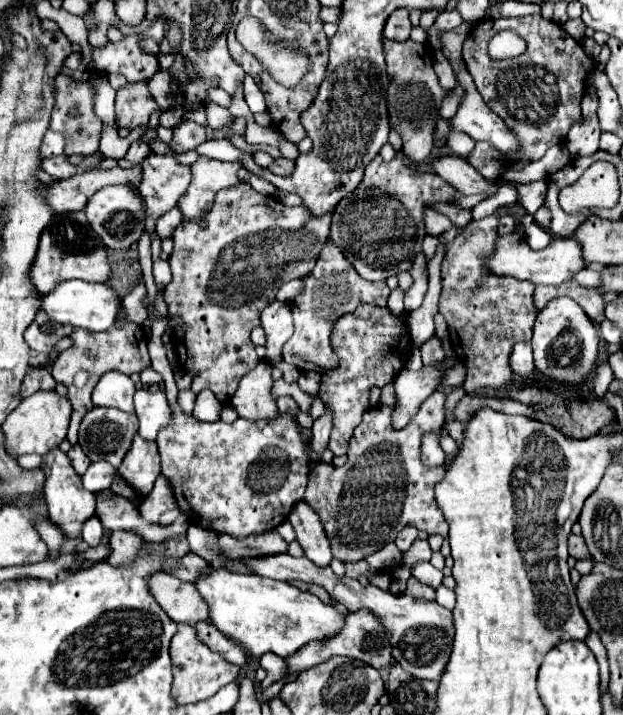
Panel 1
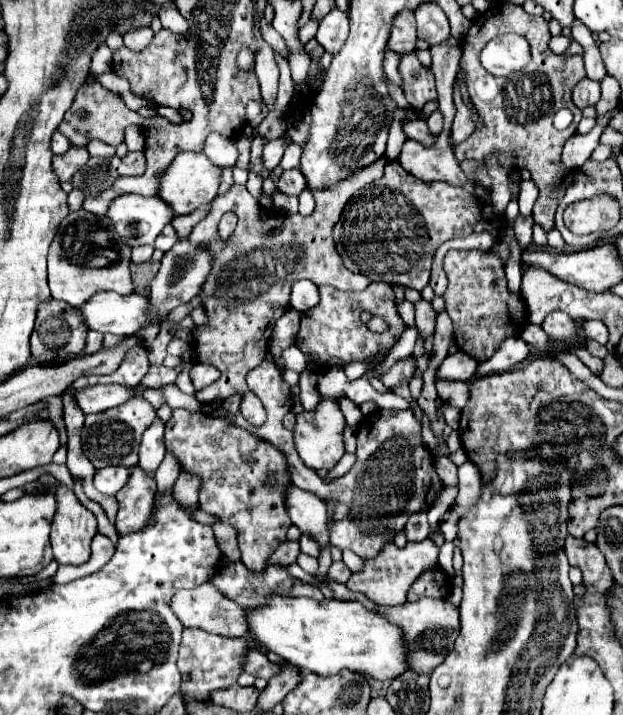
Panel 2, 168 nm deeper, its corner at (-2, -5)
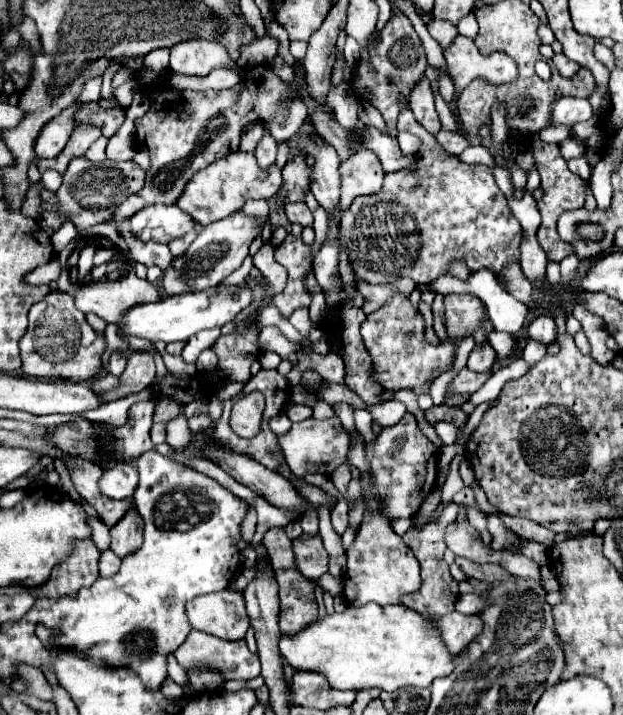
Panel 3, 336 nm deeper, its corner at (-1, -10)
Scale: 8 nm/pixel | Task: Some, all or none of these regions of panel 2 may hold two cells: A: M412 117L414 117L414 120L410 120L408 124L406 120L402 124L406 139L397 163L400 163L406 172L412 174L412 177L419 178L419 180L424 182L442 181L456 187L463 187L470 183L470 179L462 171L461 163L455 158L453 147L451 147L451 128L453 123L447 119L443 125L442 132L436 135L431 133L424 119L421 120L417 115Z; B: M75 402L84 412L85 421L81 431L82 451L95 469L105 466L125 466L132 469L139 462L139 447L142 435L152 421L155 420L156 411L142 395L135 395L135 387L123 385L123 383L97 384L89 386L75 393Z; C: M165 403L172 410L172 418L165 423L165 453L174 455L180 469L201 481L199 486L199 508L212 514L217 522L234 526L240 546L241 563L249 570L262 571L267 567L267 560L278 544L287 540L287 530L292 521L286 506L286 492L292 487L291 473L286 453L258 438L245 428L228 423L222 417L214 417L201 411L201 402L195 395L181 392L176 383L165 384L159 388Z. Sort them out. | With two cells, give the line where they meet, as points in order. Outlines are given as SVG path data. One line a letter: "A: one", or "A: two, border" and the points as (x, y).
A: two, border (438, 135), (430, 146), (406, 137)
B: two, border (134, 394), (121, 405), (85, 415)
C: two, border (173, 409), (184, 407), (200, 411)

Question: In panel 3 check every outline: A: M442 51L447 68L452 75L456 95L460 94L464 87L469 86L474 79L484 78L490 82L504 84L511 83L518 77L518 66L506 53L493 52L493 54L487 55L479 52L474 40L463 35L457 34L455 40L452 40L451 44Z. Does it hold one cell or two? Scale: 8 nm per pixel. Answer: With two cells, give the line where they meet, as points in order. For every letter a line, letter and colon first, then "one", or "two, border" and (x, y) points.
A: one

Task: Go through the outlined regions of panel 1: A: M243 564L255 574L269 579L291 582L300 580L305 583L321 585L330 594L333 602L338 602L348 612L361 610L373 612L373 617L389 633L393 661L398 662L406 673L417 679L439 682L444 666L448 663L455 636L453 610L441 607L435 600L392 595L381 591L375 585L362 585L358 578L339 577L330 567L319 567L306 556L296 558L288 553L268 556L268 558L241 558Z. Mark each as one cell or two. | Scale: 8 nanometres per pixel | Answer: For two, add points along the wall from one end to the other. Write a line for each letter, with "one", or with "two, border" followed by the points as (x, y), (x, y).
A: one

